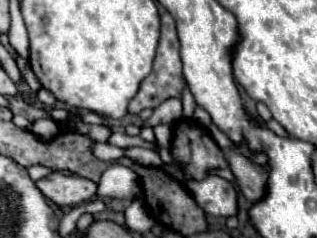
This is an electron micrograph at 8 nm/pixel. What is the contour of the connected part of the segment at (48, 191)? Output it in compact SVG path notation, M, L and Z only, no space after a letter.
M51 172L49 176L37 180L35 186L43 192L45 198L49 198L53 204L61 208L79 206L91 200L97 192L95 182L81 176L69 176L63 172Z

